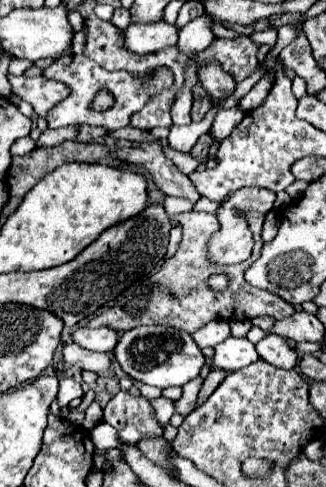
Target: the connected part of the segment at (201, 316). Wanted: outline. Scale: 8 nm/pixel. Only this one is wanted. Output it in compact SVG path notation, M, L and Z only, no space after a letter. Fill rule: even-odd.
M185 212L185 214L173 216L177 222L183 224L183 240L181 240L175 256L167 258L163 262L161 270L157 274L149 276L143 284L131 286L125 292L125 296L121 298L121 302L117 302L115 306L105 310L97 318L93 318L87 326L89 328L109 326L109 328L117 330L119 334L123 334L123 332L127 332L139 324L163 324L163 326L173 326L173 328L179 328L179 330L193 334L213 320L235 322L235 320L253 320L257 316L271 316L275 320L281 320L281 318L291 316L295 312L295 308L289 302L275 296L273 292L259 290L259 288L251 286L243 278L249 264L253 264L261 256L261 246L263 246L261 228L263 228L263 220L265 220L265 216L259 212L249 212L247 216L249 216L251 230L253 230L253 240L255 240L253 254L249 256L247 262L231 264L231 266L215 264L209 260L207 244L211 240L211 236L219 230L219 220L213 214L209 214L209 212ZM217 272L225 272L231 278L231 284L225 292L213 292L207 286L207 278L211 274L217 274Z

